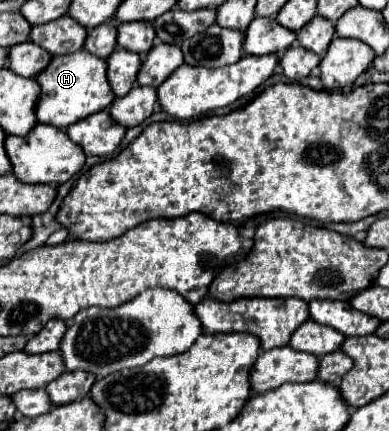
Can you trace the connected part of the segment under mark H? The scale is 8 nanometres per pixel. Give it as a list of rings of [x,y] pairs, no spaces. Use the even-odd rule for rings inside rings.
[[[86,49],[72,55],[52,57],[50,65],[36,75],[36,81],[40,83],[40,97],[36,103],[38,121],[66,129],[68,125],[110,107],[114,93],[106,79],[106,67],[104,59],[88,53]]]

